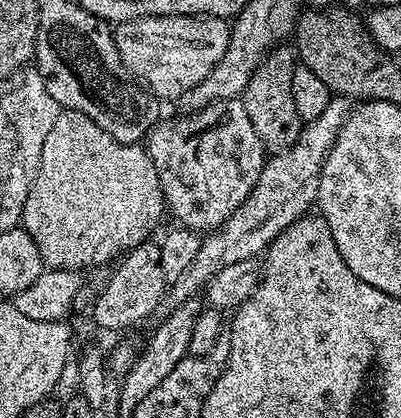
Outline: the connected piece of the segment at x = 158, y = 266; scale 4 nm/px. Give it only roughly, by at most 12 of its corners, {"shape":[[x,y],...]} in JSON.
{"shape":[[159,243],[119,257],[92,308],[108,332],[160,307],[166,287]]}

